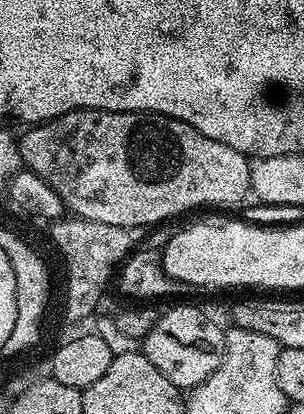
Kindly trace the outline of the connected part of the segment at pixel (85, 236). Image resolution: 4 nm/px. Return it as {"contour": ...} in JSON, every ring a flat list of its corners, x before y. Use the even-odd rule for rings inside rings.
{"contour":[[74,215,64,216,50,222,51,237,63,256,63,265,67,268,67,313,77,323,88,316,95,297,104,296,107,284,112,284,117,270,123,262,135,252,144,230,140,227,113,227,109,223,84,221]]}

